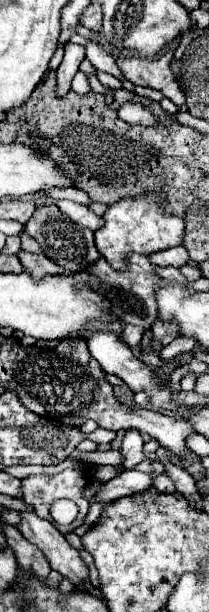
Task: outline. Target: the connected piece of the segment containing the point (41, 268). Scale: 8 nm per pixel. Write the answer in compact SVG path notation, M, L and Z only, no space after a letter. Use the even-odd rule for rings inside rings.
M19 251L17 257L23 263L23 267L29 269L33 273L33 277L37 277L37 279L45 277L47 273L49 275L61 273L61 269L51 259L47 259L45 255L35 255L35 253L27 253L27 251Z

